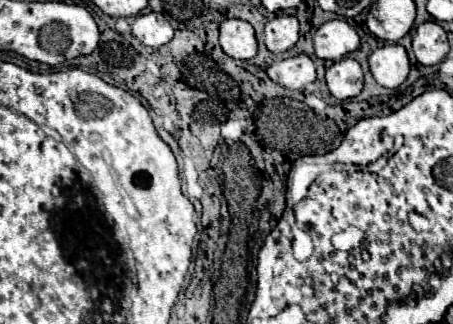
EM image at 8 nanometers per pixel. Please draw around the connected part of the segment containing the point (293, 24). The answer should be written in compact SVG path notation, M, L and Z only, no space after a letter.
M276 16L264 28L264 44L270 52L286 52L298 42L298 20L294 16Z

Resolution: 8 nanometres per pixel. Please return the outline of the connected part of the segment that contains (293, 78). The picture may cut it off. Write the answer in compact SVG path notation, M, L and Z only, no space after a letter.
M306 54L274 62L272 66L268 66L266 72L274 84L280 84L288 90L304 90L308 84L316 80L314 62Z

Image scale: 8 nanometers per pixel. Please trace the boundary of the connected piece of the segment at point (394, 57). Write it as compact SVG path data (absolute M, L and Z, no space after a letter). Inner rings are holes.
M384 44L376 48L370 54L368 64L374 80L384 88L400 86L410 72L408 54L400 44Z

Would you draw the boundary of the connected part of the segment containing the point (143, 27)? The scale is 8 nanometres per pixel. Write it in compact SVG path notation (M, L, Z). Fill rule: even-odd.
M148 12L148 14L136 16L136 20L132 22L132 36L138 38L146 46L158 48L172 40L174 28L170 26L164 14Z

